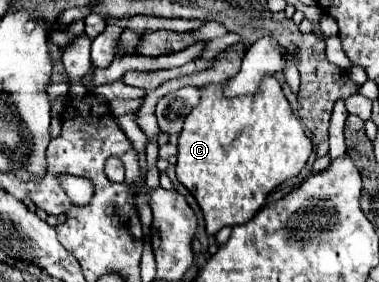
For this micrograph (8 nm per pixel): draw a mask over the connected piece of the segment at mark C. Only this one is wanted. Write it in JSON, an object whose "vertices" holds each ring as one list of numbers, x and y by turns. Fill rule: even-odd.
{"vertices":[[267,75,261,81,257,93,245,97,225,97,225,83,229,81,207,83,199,89,199,105,187,115,179,135,177,179,195,195,205,215,209,235,215,235,225,225,233,227,253,219,253,215,265,205,265,197,285,179,299,175,313,151,313,141,303,131,301,121,293,115,281,85,273,75]]}

